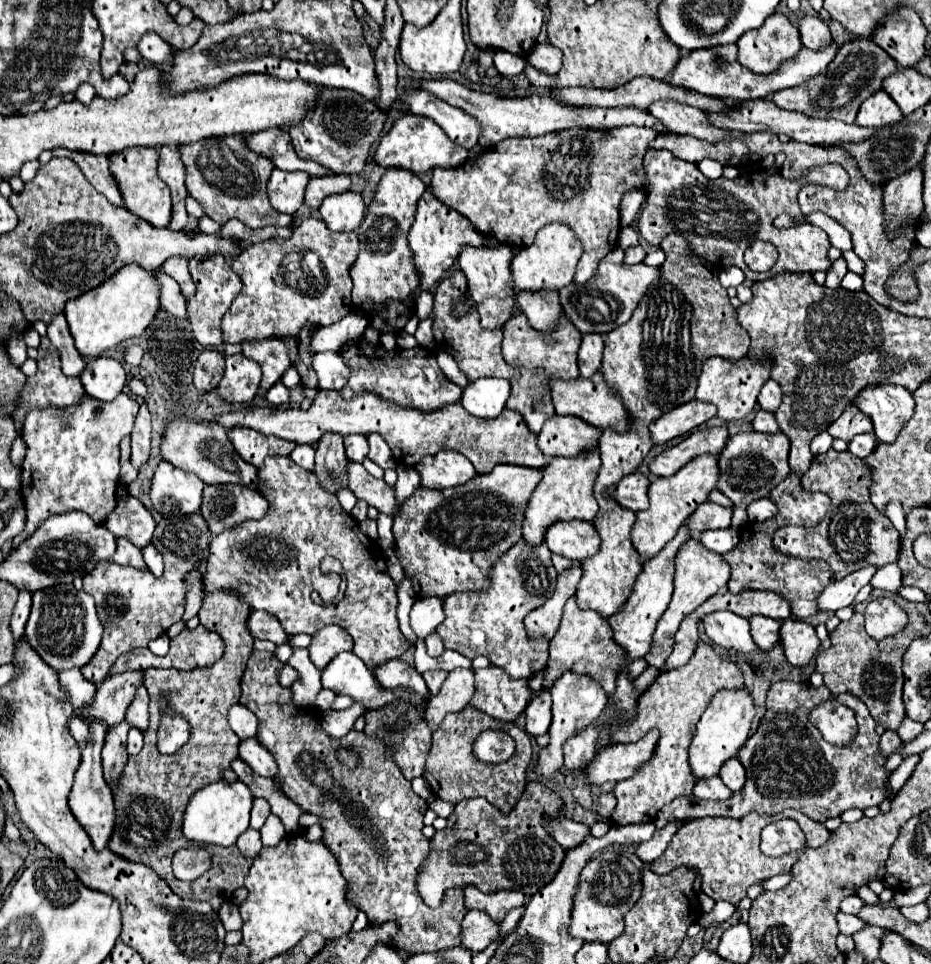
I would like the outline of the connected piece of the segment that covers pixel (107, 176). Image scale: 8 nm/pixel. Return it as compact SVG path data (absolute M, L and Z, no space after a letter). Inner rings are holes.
M54 148L52 152L54 152L54 156L72 158L80 166L80 170L88 178L88 182L100 194L104 194L114 206L118 206L118 208L124 206L122 192L118 192L118 184L116 184L118 180L114 180L114 174L110 172L110 156L108 154L94 156L94 154L86 154L86 152L74 152L68 148Z

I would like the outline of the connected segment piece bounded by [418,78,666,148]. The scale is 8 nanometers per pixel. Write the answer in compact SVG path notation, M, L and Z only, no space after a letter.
M420 80L418 84L420 90L432 92L436 98L452 104L454 108L464 110L466 114L474 116L484 132L480 136L480 144L484 148L490 148L494 144L498 144L500 140L512 138L512 136L542 136L548 132L556 132L556 130L566 130L566 128L618 128L618 126L646 126L658 132L666 132L666 126L660 120L654 120L654 116L650 116L648 112L642 112L638 108L574 108L574 106L564 106L560 102L556 102L550 94L542 92L542 94L534 94L528 98L502 98L496 94L486 94L486 92L476 92L466 88L460 82L454 80Z

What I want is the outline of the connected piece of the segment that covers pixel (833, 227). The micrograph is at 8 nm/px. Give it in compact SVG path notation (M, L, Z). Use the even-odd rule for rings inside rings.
M814 212L814 214L806 216L804 220L810 222L810 224L814 224L814 226L818 226L818 228L822 228L822 230L830 236L830 244L832 244L834 248L838 248L838 250L842 250L842 252L848 252L848 250L854 248L854 246L852 246L852 236L850 236L850 232L848 232L844 226L840 226L836 220L832 220L830 216L826 216L826 214L822 214L822 212Z

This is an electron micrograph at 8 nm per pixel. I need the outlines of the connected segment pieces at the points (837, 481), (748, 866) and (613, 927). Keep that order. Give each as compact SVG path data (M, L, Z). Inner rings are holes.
M828 450L824 454L814 456L810 470L802 476L802 488L808 492L822 492L826 494L832 504L822 518L820 524L814 528L794 528L786 526L780 528L774 536L774 546L790 556L800 558L822 558L830 564L836 580L846 578L848 574L866 568L870 564L884 566L888 562L898 560L898 532L890 524L888 518L884 518L868 496L870 486L870 474L864 468L864 460L852 456L850 452L836 452Z
M748 814L740 820L734 818L700 818L700 820L690 820L684 822L678 832L674 834L674 838L670 840L666 852L654 860L650 864L650 870L656 874L668 874L670 870L674 870L676 866L690 866L690 868L698 868L700 876L702 876L702 892L708 894L714 900L726 900L730 904L740 902L746 896L746 890L758 882L758 880L766 880L778 874L788 874L792 864L796 862L796 856L780 856L780 858L768 858L764 856L758 846L760 846L760 832L766 824L774 822L774 816L766 816L766 814Z
M602 852L596 858L592 858L582 874L580 882L574 894L574 906L572 906L572 920L568 926L568 932L574 938L580 938L584 942L604 942L608 944L610 940L618 938L624 930L624 914L636 904L642 892L642 882L640 882L640 868L616 854L616 852Z

